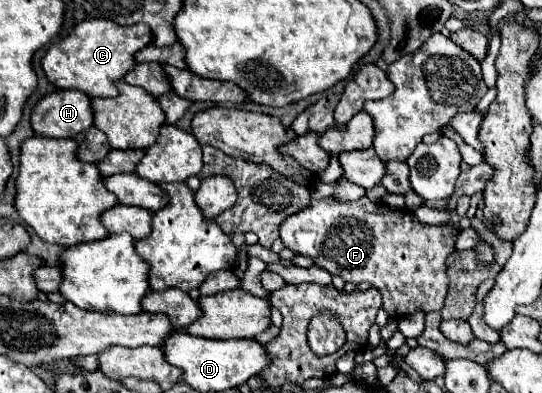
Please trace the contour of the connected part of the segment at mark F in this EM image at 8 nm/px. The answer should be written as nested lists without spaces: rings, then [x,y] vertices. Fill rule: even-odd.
[[[332,198],[312,200],[310,206],[286,218],[280,226],[280,240],[298,256],[308,256],[316,266],[324,268],[332,276],[344,278],[344,282],[368,282],[382,294],[382,308],[392,320],[398,320],[416,310],[438,312],[444,306],[448,276],[446,258],[454,252],[456,230],[452,226],[428,226],[418,222],[412,212],[394,210],[386,204],[374,204],[368,198],[356,202],[338,202]]]

